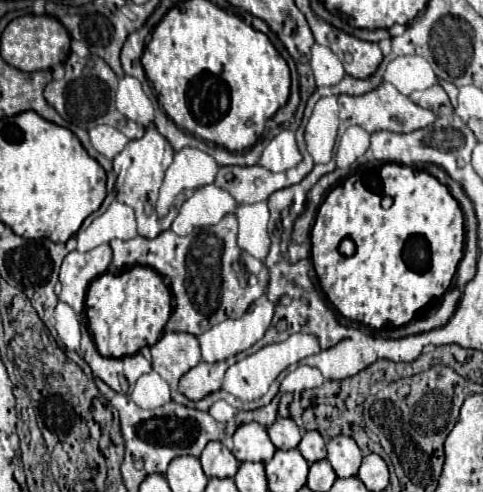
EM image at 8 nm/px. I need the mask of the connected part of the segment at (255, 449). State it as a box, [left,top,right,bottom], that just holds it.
[231,423,277,463]

